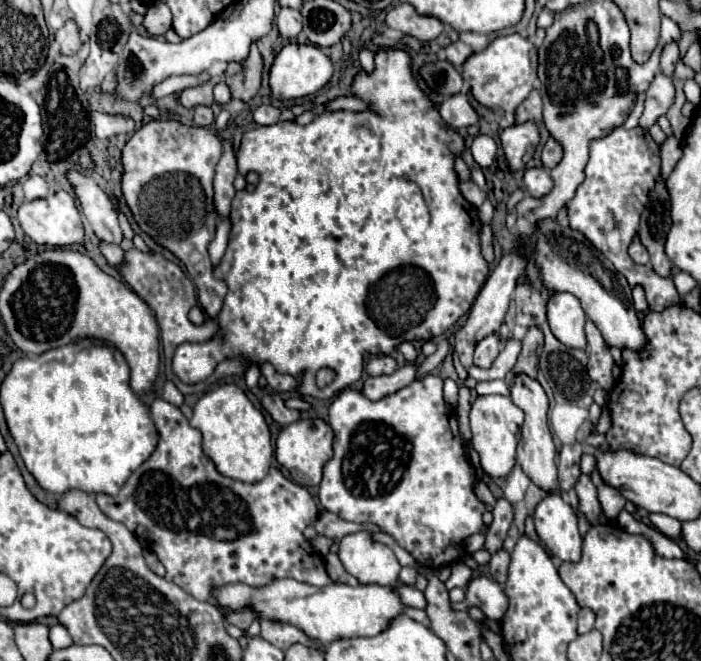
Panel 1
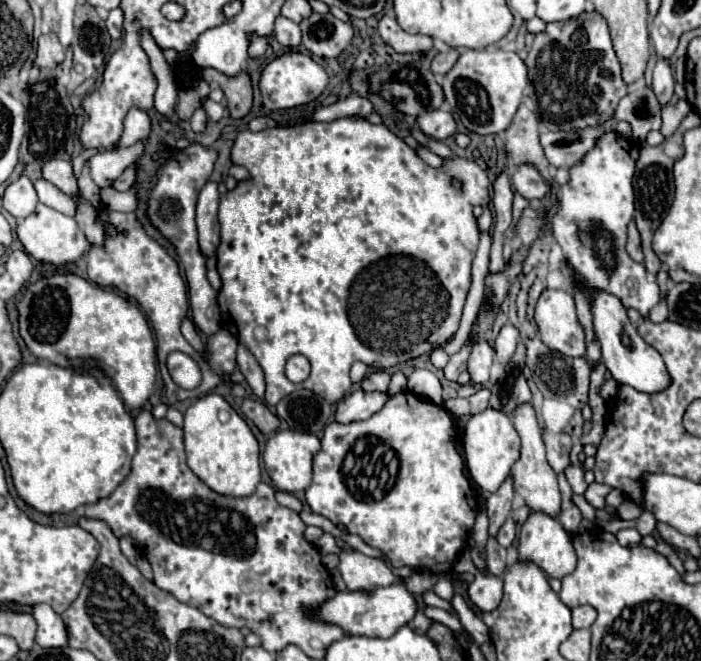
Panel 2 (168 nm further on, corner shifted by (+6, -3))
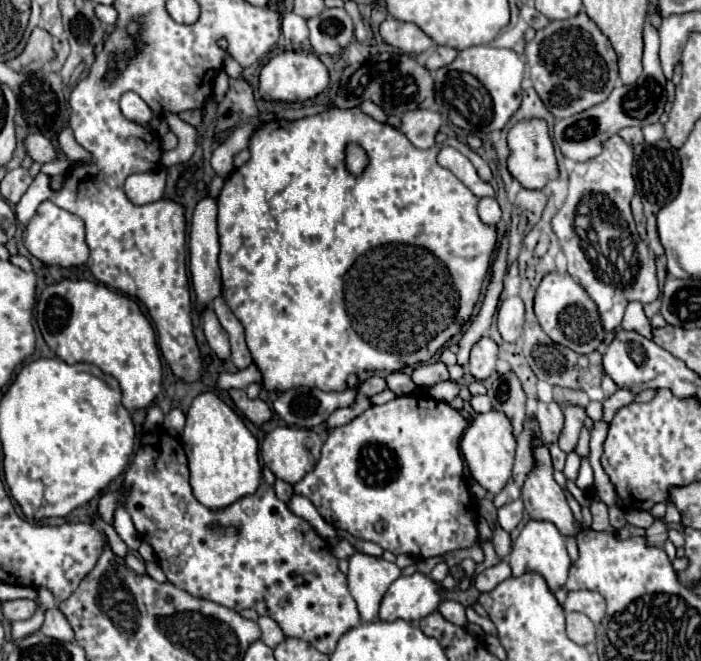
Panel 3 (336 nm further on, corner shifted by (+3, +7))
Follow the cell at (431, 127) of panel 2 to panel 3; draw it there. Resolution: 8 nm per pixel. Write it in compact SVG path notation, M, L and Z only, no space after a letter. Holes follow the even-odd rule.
M414 110L404 112L400 118L400 132L408 136L408 140L416 148L430 148L434 146L434 136L440 130L442 118L438 112L432 110Z

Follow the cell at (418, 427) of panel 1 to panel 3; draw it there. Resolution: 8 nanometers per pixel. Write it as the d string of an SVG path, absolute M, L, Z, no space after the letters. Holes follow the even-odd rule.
M398 396L388 404L372 406L350 424L334 428L328 434L318 464L304 480L294 484L294 494L306 496L318 514L334 528L354 538L376 542L396 556L408 554L422 560L472 548L480 540L476 530L478 510L462 476L464 460L460 454L460 438L466 426L468 420L458 410L430 396Z

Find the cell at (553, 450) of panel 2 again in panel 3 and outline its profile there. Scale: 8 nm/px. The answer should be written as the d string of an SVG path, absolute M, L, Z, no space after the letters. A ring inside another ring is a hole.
M540 402L536 404L536 412L534 412L536 420L540 422L540 430L542 430L542 436L544 440L550 444L550 442L556 442L558 436L560 436L560 430L564 426L564 414L562 414L562 408L556 404L556 402Z

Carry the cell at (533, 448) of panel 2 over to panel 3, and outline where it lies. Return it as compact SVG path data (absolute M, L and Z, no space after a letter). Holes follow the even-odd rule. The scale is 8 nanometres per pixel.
M538 442L536 450L534 450L534 462L536 462L536 468L528 474L524 486L522 486L522 500L524 500L524 510L528 512L528 516L532 520L546 520L546 522L552 522L562 536L576 536L578 532L582 532L582 524L578 524L572 516L572 510L566 502L566 496L562 492L562 488L556 484L556 480L552 478L552 460L550 460L550 454L548 454L548 448L544 442Z

